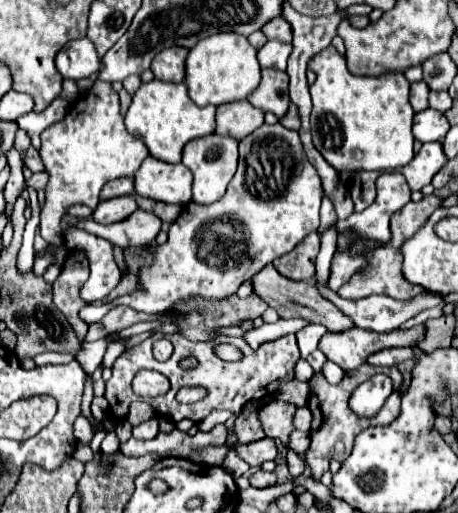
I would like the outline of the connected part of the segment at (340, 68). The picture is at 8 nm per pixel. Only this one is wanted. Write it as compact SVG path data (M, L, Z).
M335 47L317 53L309 61L309 69L317 75L315 87L311 87L313 145L331 167L337 171L393 171L413 159L415 137L411 125L415 111L407 99L409 81L403 73L387 71L379 77L353 75Z

